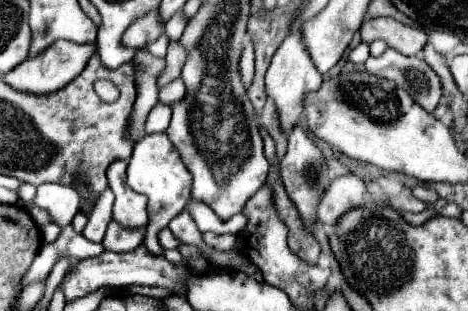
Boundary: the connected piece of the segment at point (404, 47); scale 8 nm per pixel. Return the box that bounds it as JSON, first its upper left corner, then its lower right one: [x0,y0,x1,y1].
[361,18,427,56]

